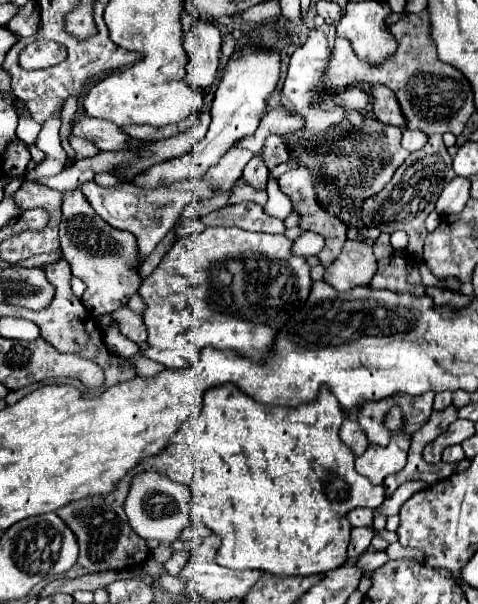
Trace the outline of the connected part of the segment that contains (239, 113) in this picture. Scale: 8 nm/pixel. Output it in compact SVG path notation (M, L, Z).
M256 48L234 52L216 88L216 96L212 104L212 122L210 122L210 130L204 136L204 140L200 140L190 152L186 152L180 158L154 164L144 174L136 176L134 182L140 186L154 188L158 184L172 184L176 180L186 180L186 178L200 180L204 172L208 172L208 168L216 164L216 160L220 160L220 156L224 156L228 148L234 146L236 140L240 140L246 134L256 132L260 116L264 116L264 110L266 110L266 100L270 100L270 96L274 94L278 78L280 78L278 52L256 50Z

